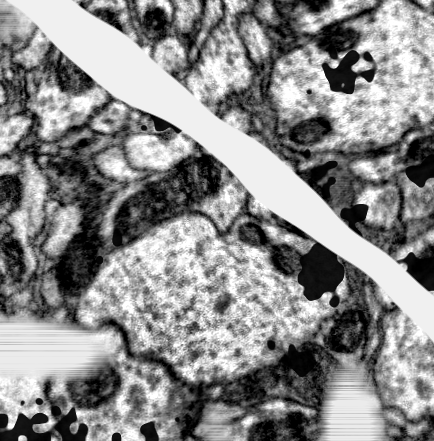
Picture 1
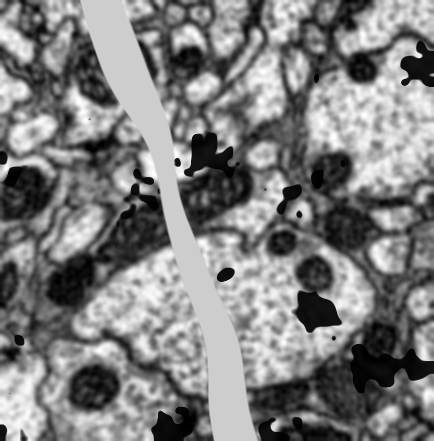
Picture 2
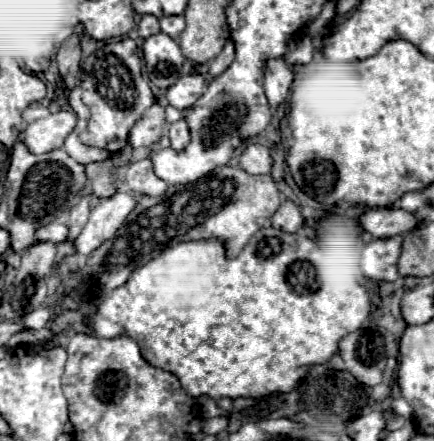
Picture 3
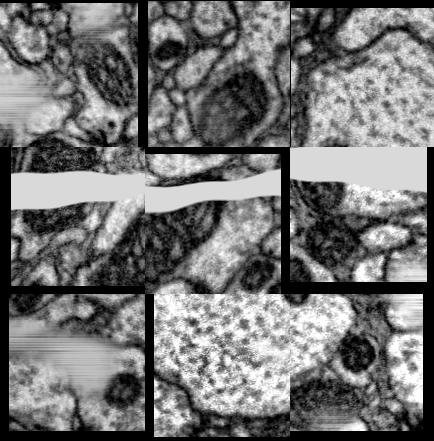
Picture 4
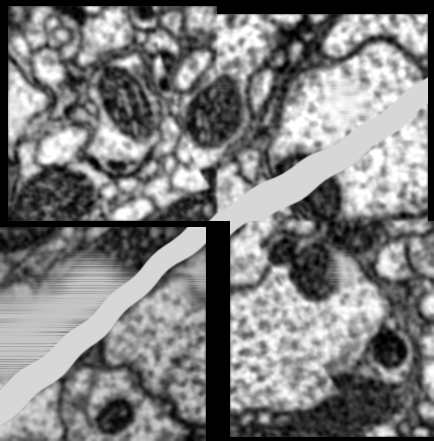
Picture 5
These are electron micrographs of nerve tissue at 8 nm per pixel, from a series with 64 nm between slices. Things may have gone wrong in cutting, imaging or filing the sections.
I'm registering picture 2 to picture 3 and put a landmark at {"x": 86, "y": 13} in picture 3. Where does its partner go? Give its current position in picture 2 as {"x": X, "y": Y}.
{"x": 73, "y": 17}

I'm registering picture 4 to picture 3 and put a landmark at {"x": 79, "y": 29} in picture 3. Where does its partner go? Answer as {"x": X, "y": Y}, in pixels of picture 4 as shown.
{"x": 70, "y": 16}

